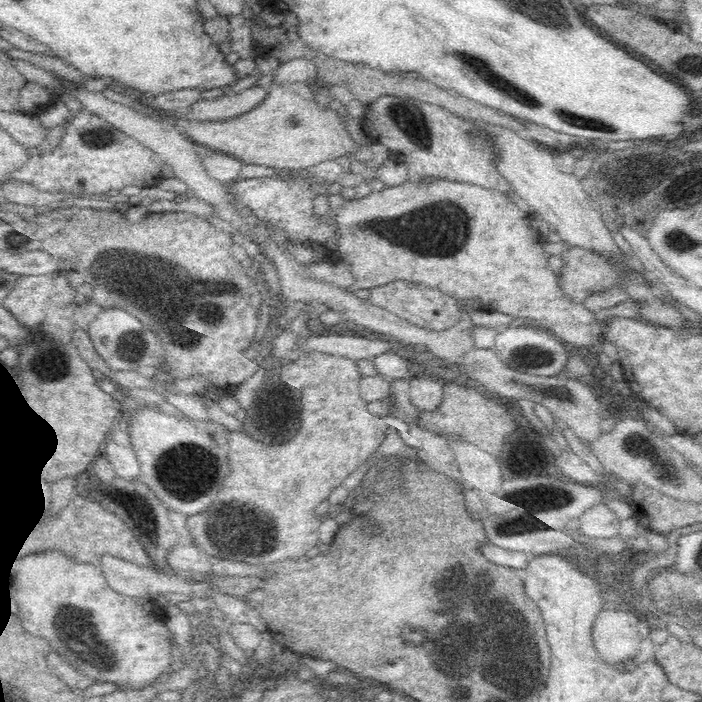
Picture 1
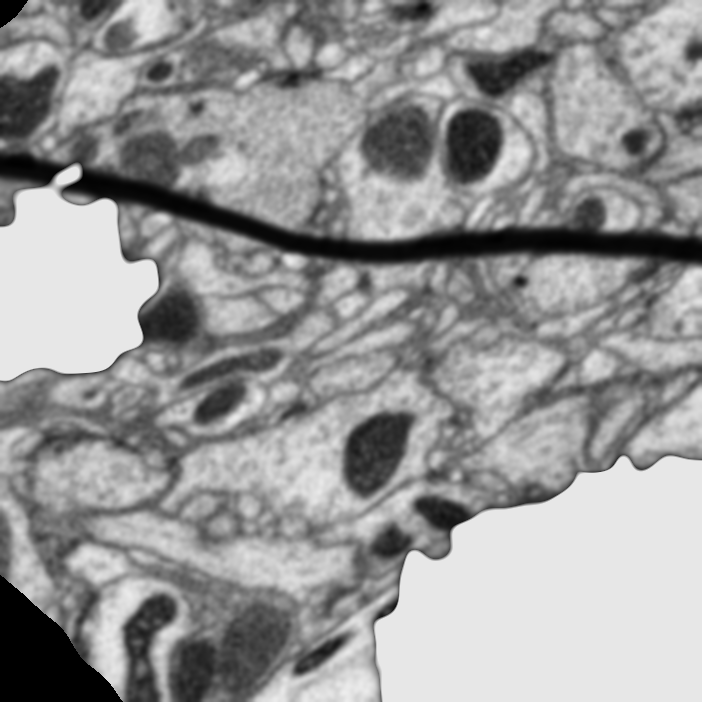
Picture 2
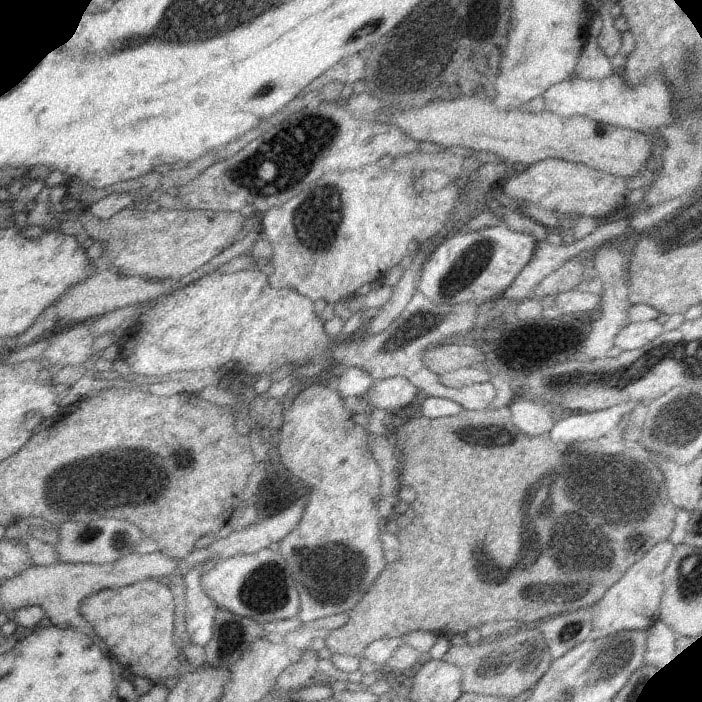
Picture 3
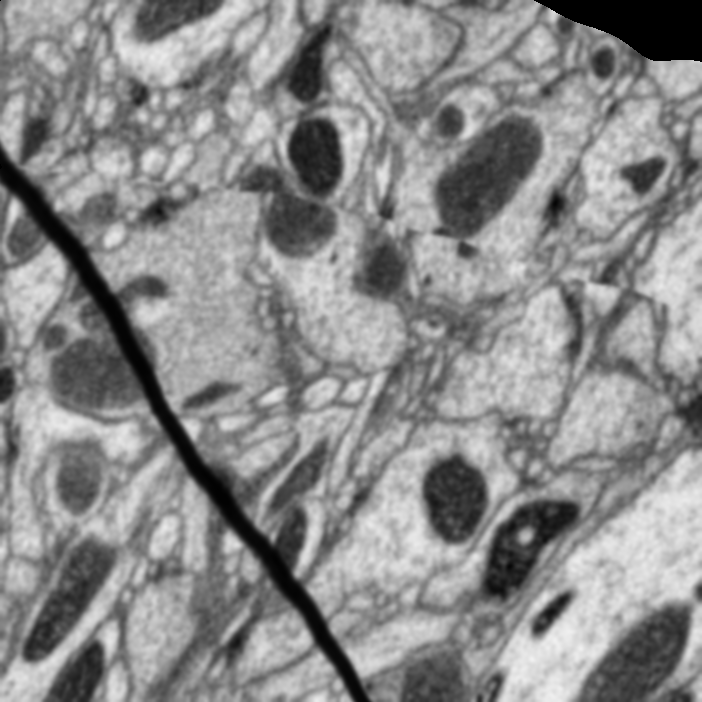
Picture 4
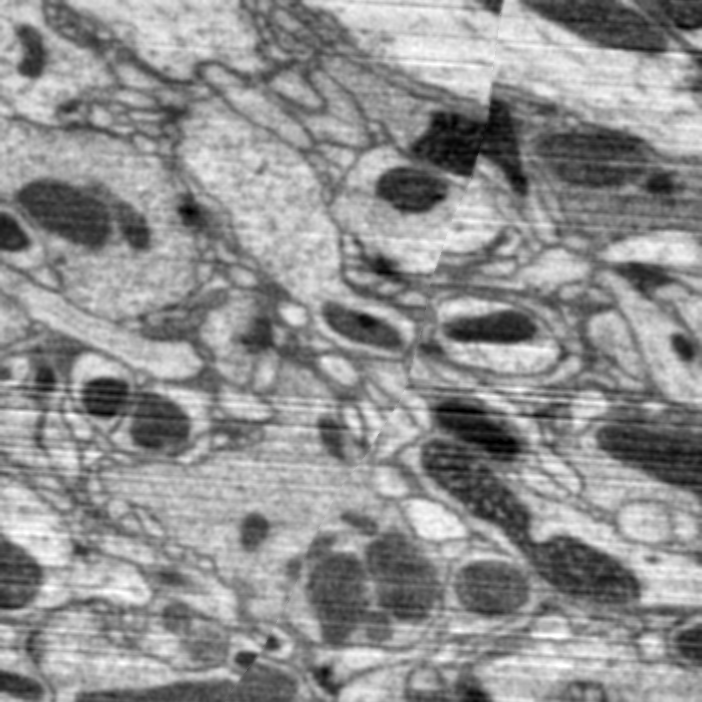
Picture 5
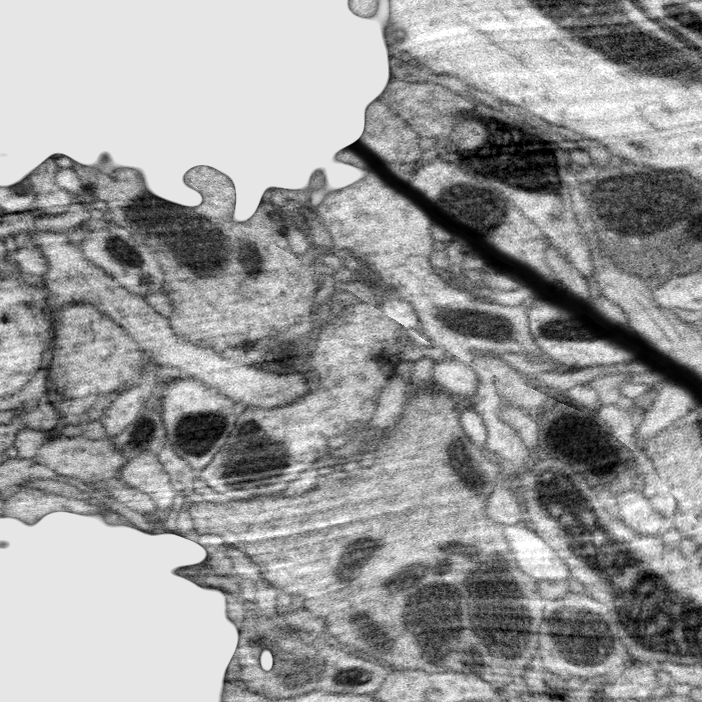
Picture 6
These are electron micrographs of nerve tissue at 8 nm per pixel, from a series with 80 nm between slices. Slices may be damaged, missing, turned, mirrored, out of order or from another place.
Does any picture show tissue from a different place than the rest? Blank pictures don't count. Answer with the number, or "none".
none

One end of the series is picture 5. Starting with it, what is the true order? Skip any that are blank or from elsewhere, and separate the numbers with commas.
5, 6, 3, 4, 2, 1

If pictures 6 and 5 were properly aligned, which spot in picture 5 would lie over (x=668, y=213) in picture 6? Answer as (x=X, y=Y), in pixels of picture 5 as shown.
(x=622, y=169)

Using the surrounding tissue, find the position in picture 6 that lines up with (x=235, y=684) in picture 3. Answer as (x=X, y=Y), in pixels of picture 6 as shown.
(x=103, y=473)

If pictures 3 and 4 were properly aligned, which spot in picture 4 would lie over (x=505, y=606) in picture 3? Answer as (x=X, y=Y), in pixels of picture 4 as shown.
(x=115, y=264)

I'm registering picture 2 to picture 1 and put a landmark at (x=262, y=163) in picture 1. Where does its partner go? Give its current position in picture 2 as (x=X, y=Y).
(x=553, y=399)

